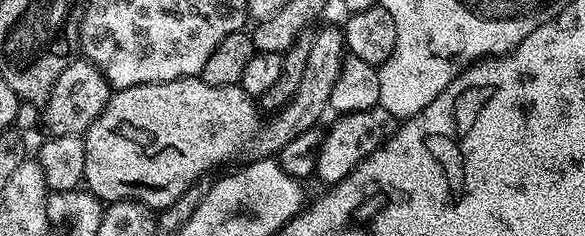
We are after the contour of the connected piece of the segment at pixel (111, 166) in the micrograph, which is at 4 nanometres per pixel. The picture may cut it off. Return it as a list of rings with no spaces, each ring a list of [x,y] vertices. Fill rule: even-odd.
[[[339,26],[319,28],[310,49],[310,57],[306,60],[302,85],[293,99],[269,118],[272,120],[268,123],[268,139],[256,139],[260,135],[261,112],[258,110],[257,100],[238,85],[206,85],[206,81],[193,77],[113,90],[100,116],[83,134],[86,145],[84,183],[87,190],[105,204],[133,199],[136,203],[144,203],[153,209],[163,209],[171,207],[178,201],[178,197],[182,197],[182,193],[197,186],[207,171],[212,171],[223,163],[235,164],[236,158],[251,161],[267,156],[269,152],[280,152],[286,141],[294,141],[298,133],[313,130],[319,124],[316,122],[323,117],[324,111],[329,110],[330,93],[334,89],[334,81],[338,81],[338,73],[342,71],[345,58],[343,30]]]

